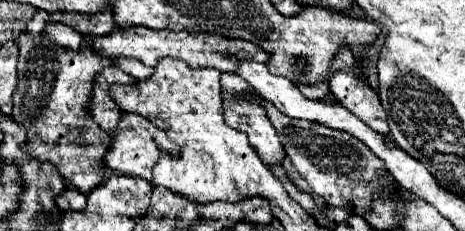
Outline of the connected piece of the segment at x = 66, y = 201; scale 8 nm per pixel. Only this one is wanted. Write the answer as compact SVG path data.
M66 190L62 196L56 198L56 204L58 208L62 208L64 212L66 210L84 210L86 208L86 194L82 192L76 192L76 190Z

